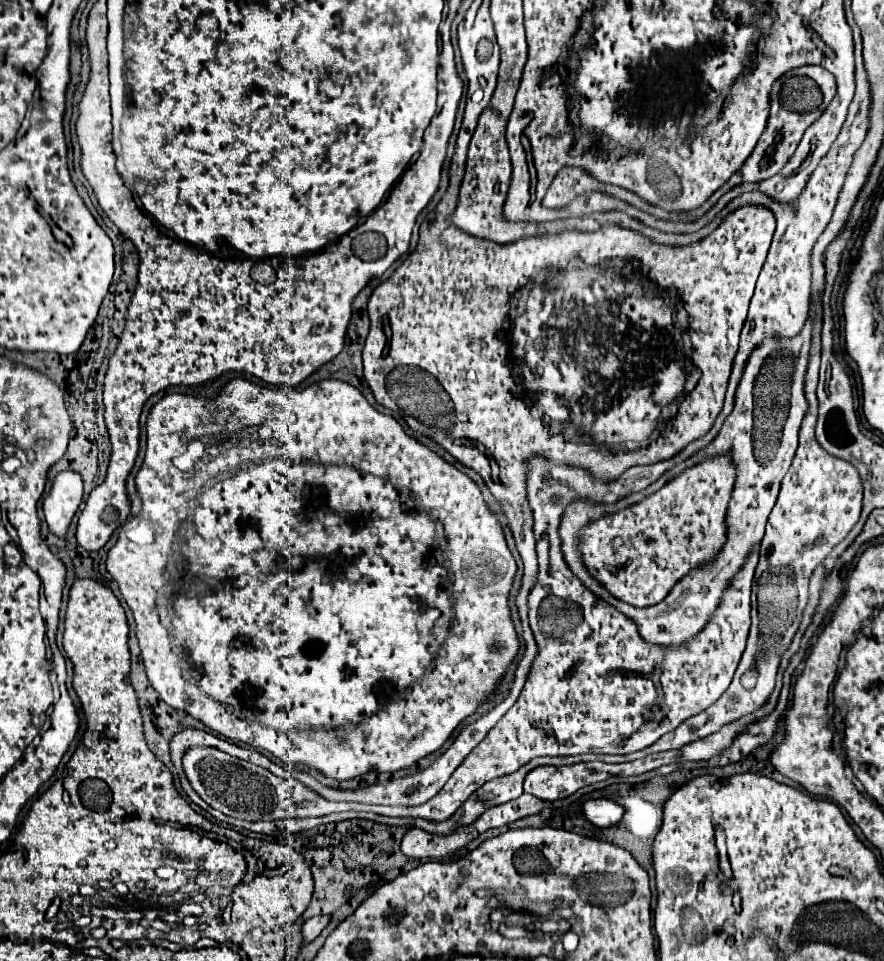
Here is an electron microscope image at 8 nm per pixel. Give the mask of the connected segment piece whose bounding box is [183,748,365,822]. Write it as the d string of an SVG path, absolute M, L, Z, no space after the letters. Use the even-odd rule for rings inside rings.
M191 748L183 756L183 768L185 768L185 774L187 774L193 790L211 808L215 808L227 816L249 820L249 822L325 816L331 812L365 808L365 804L355 804L355 802L327 802L325 798L321 798L307 786L301 786L301 782L297 782L293 778L287 778L287 780L277 778L261 766L233 758L215 748Z

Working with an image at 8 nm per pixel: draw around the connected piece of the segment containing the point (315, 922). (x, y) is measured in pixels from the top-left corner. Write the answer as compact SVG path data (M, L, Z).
M313 916L313 918L305 920L303 930L301 930L303 940L305 940L305 942L315 940L315 938L321 934L321 930L327 926L327 924L329 924L329 916Z

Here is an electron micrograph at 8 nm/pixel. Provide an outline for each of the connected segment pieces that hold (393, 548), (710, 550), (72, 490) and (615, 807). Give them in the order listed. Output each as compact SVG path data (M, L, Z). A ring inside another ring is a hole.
M231 378L221 388L221 394L217 394L215 398L199 398L191 394L169 394L161 398L147 416L147 452L145 452L143 466L139 474L135 476L135 486L141 496L143 508L129 522L129 526L121 526L119 540L109 550L107 572L119 584L119 590L133 612L133 618L137 624L135 634L137 634L137 642L141 648L141 658L143 658L143 666L145 666L149 682L171 708L191 714L193 718L201 720L207 728L211 728L213 732L229 740L267 750L275 758L283 760L287 766L305 764L333 780L351 780L371 770L397 772L397 770L409 768L417 764L421 758L425 758L427 754L437 752L449 740L453 730L467 716L475 714L475 710L499 690L503 676L507 674L511 662L515 660L519 652L521 644L519 644L519 638L511 620L509 602L507 602L511 586L513 586L513 578L517 572L517 564L515 564L513 554L507 548L503 528L499 520L495 518L495 514L487 508L487 502L483 500L479 486L467 474L463 474L453 464L437 456L431 448L423 446L413 436L407 436L401 424L393 416L377 412L355 386L343 380L327 378L327 380L307 386L305 390L293 390L289 386L259 386L243 378ZM181 454L195 454L200 459L195 460L195 464L189 470L179 470L173 466L173 456L181 456ZM319 462L339 464L339 466L321 466ZM397 488L411 490L415 494L417 504L425 508L431 514L431 518L429 514L425 514L425 510L417 510L417 506L409 502L409 494L405 494L405 490L397 490ZM449 570L453 574L453 586L451 586L453 600L449 598ZM441 642L445 642L443 654L441 654ZM181 660L183 660L185 680L193 682L195 686L183 680ZM227 706L231 708L239 706L249 718L257 722L241 720L233 716L233 712Z
M729 454L705 460L681 476L667 482L659 492L651 494L643 502L621 510L613 516L601 518L591 522L581 530L581 554L589 572L607 586L607 590L631 606L653 606L663 600L669 590L693 568L711 560L723 546L727 526L725 526L725 512L729 504L729 496L735 482L735 464L731 462Z
M63 470L55 476L51 492L43 500L43 514L49 530L63 538L79 504L83 500L83 480L75 470Z
M601 798L601 800L587 800L583 804L583 814L585 818L597 826L597 828L607 828L613 826L621 820L623 816L623 808L619 804L615 804L613 800Z

